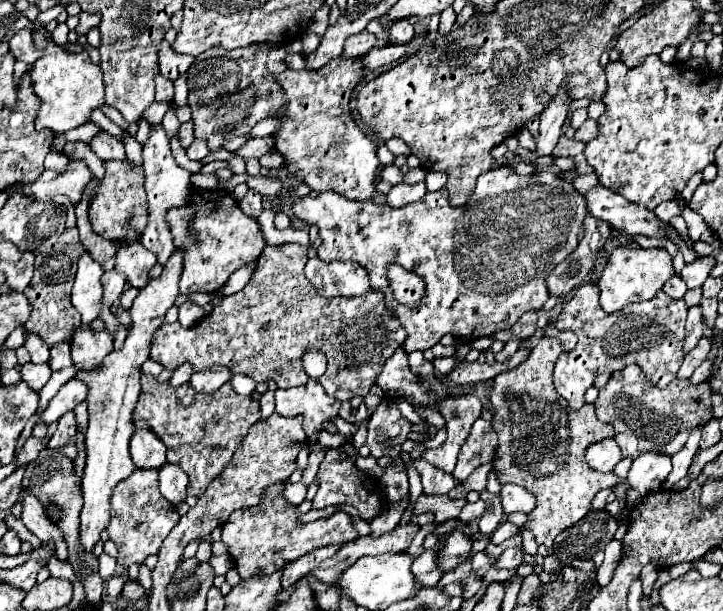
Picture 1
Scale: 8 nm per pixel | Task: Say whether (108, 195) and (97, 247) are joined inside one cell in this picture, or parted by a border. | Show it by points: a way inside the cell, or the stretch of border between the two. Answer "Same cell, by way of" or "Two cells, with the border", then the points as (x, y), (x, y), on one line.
Two cells, with the border (91, 200), (89, 208), (91, 228), (99, 236), (110, 238), (111, 241), (116, 241), (116, 243), (121, 244)

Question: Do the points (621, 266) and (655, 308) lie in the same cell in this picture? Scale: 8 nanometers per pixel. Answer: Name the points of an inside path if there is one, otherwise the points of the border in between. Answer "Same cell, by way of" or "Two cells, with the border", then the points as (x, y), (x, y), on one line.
Two cells, with the border (595, 282), (599, 287), (600, 305), (606, 313), (621, 311), (632, 303), (649, 301), (655, 297), (658, 291), (662, 290)

